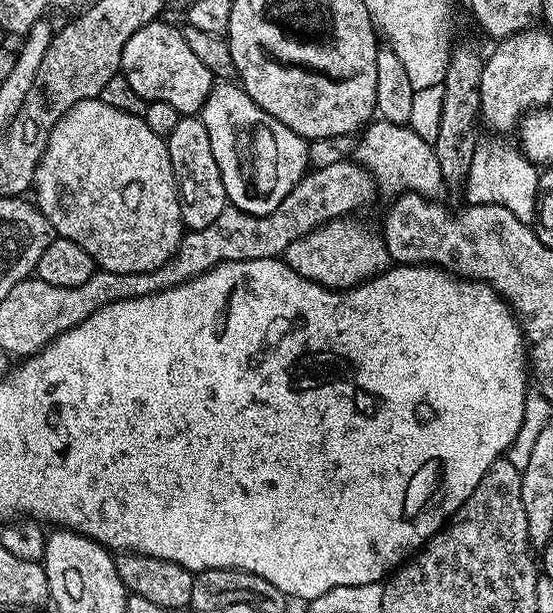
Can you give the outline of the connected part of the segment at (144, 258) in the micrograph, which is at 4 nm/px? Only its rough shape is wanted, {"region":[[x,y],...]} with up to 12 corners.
{"region":[[98,99],[55,124],[37,208],[105,273],[185,226],[166,140]]}

